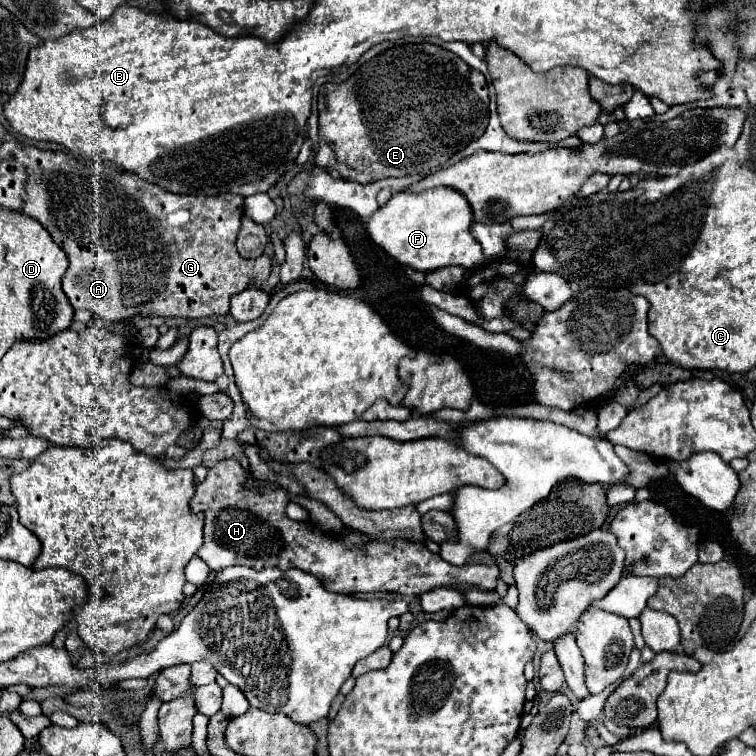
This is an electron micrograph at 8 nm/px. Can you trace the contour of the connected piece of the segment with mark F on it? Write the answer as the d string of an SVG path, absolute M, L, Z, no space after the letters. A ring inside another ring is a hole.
M435 187L423 193L399 191L383 207L379 207L367 225L367 231L375 245L401 265L413 271L431 273L441 267L459 265L465 269L477 269L485 265L485 255L477 239L469 233L473 215L467 199L449 187Z

